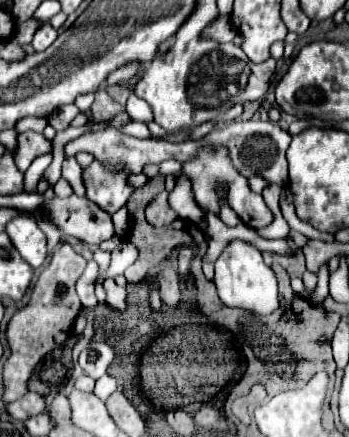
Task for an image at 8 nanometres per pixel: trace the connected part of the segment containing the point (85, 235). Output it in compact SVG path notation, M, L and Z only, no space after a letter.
M72 193L66 199L54 199L46 205L48 215L60 225L66 235L78 237L80 241L100 245L106 239L114 237L112 215L104 213L96 203L86 197Z

